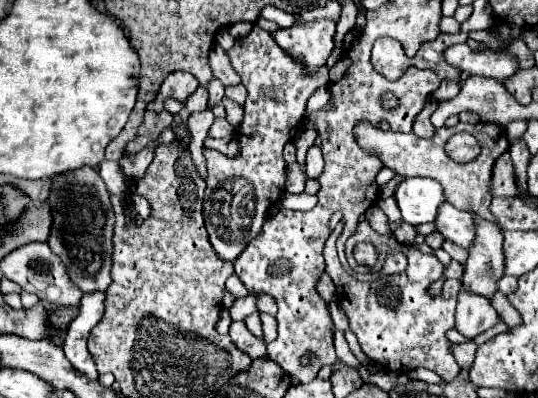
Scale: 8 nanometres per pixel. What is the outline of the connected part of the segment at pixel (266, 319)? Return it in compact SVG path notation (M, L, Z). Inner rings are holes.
M259 313L259 319L261 319L261 325L263 325L263 333L267 335L265 341L271 343L275 339L275 333L277 333L277 321L275 321L275 317L271 317L267 313Z

